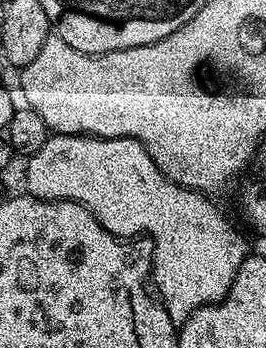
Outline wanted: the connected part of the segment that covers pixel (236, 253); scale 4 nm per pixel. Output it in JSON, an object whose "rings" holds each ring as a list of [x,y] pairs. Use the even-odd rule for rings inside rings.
{"rings":[[[51,134],[48,135],[45,146],[41,146],[41,150],[37,150],[31,156],[26,157],[25,164],[27,164],[27,173],[24,174],[23,180],[27,183],[27,188],[25,188],[26,195],[33,196],[36,200],[76,200],[78,204],[85,206],[93,213],[102,228],[109,230],[115,236],[135,238],[140,234],[146,234],[149,237],[153,249],[150,279],[153,281],[154,291],[157,293],[163,309],[167,311],[169,318],[176,326],[182,326],[198,308],[203,308],[207,304],[217,304],[219,301],[224,300],[228,290],[231,288],[231,283],[235,280],[237,270],[249,255],[249,249],[247,249],[246,242],[243,241],[242,234],[219,213],[218,206],[211,201],[214,199],[208,198],[204,193],[195,192],[192,188],[183,188],[177,182],[169,179],[155,165],[154,158],[147,152],[147,147],[140,140],[131,140],[127,136],[105,140],[97,136],[85,136],[82,134],[78,136]]]}

